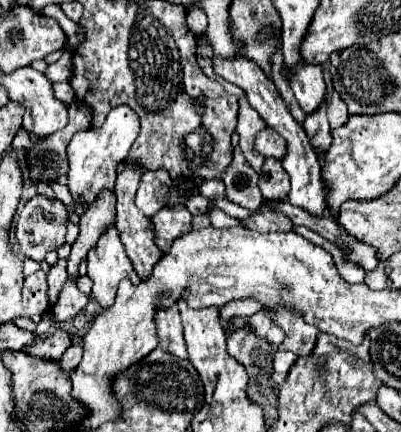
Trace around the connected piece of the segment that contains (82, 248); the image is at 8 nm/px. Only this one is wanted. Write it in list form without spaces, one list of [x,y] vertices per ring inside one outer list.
[[[100,191],[100,199],[92,203],[92,207],[86,209],[86,213],[80,217],[80,235],[72,243],[72,253],[68,257],[68,279],[72,283],[78,281],[78,267],[80,261],[86,259],[86,253],[92,249],[92,243],[110,227],[116,223],[116,195],[114,191]]]

